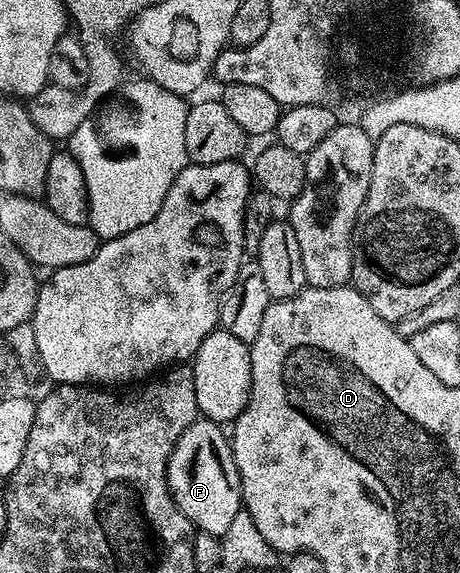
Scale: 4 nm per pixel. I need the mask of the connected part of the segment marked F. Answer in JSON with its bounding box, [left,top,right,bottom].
[167,420,243,536]

